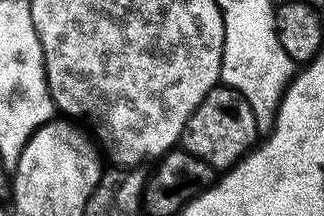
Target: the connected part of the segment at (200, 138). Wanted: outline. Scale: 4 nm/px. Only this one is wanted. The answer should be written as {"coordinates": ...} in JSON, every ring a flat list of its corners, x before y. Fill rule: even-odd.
{"coordinates":[[220,85,214,87,204,97,201,105,189,117,187,128,183,130,182,150,201,157,211,167,230,169,252,150,257,143,257,132,253,109,245,97,231,87]]}

